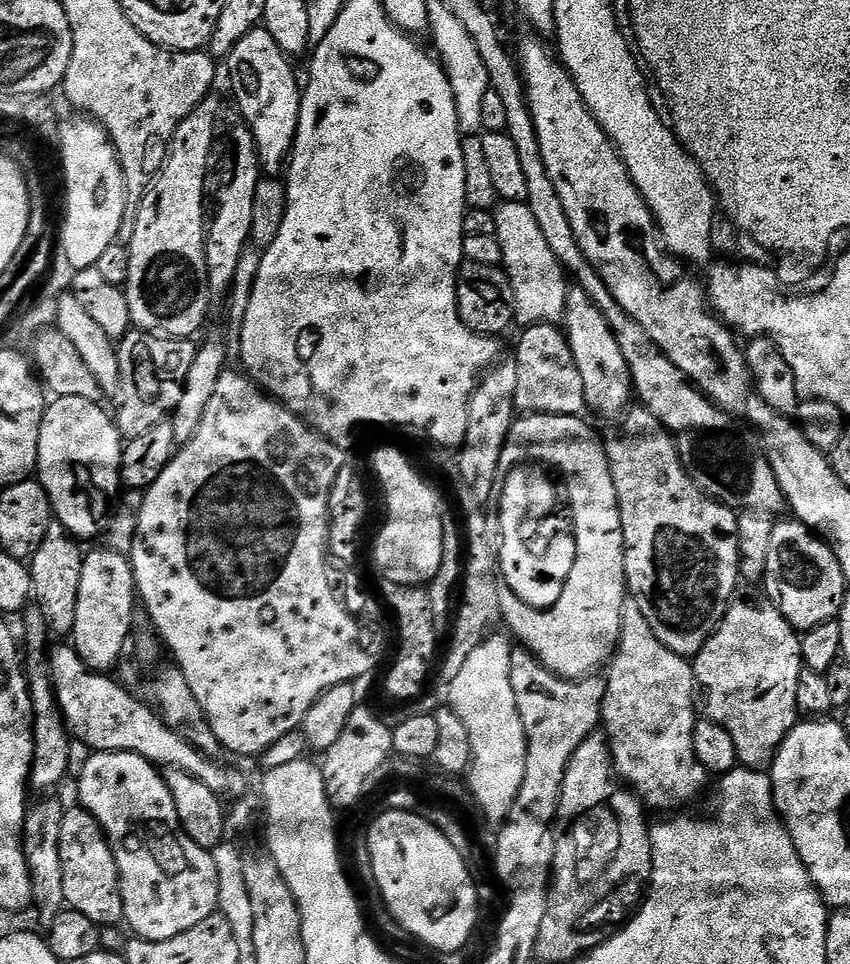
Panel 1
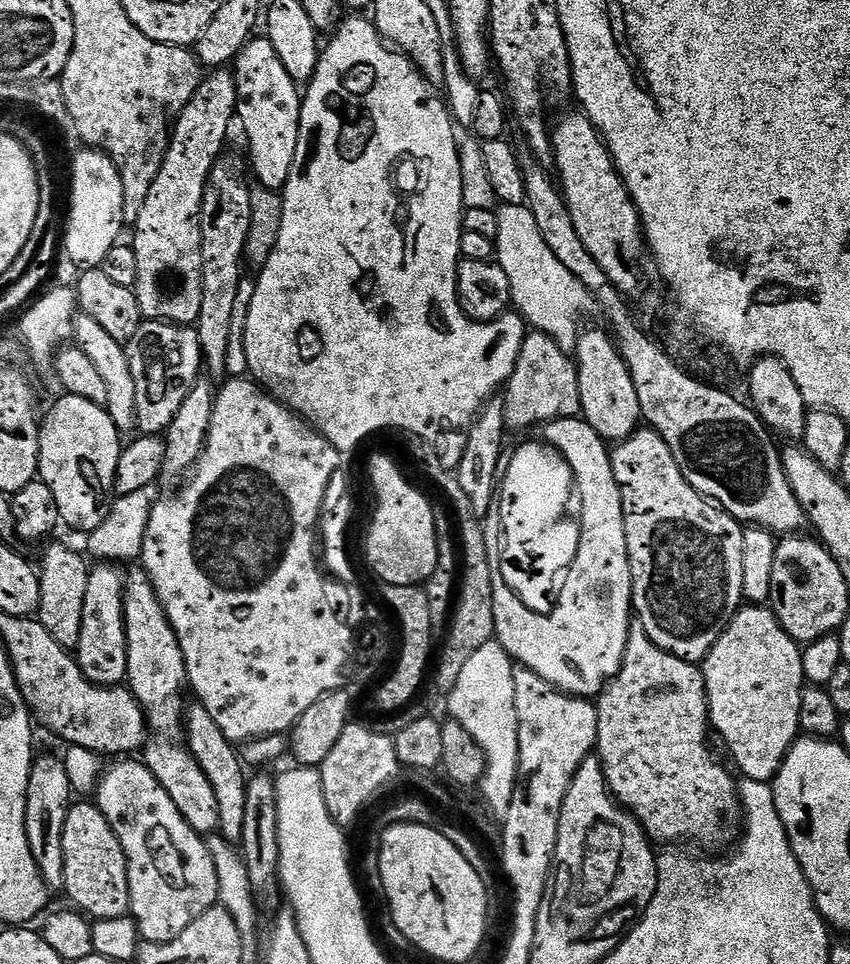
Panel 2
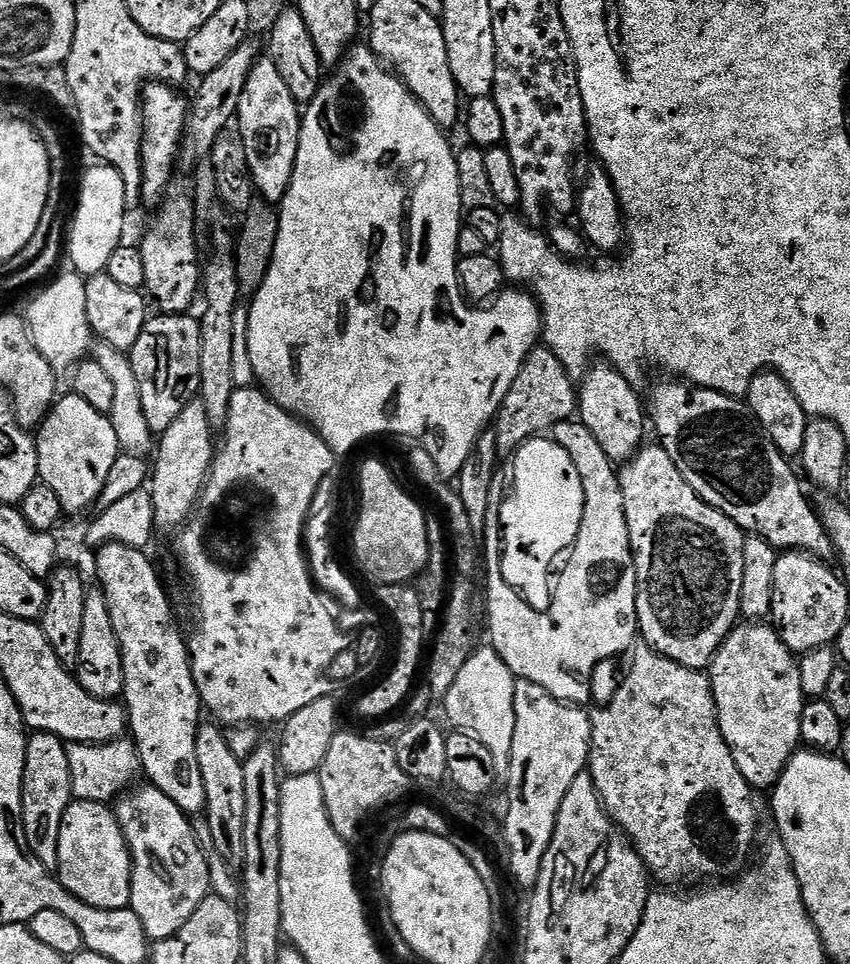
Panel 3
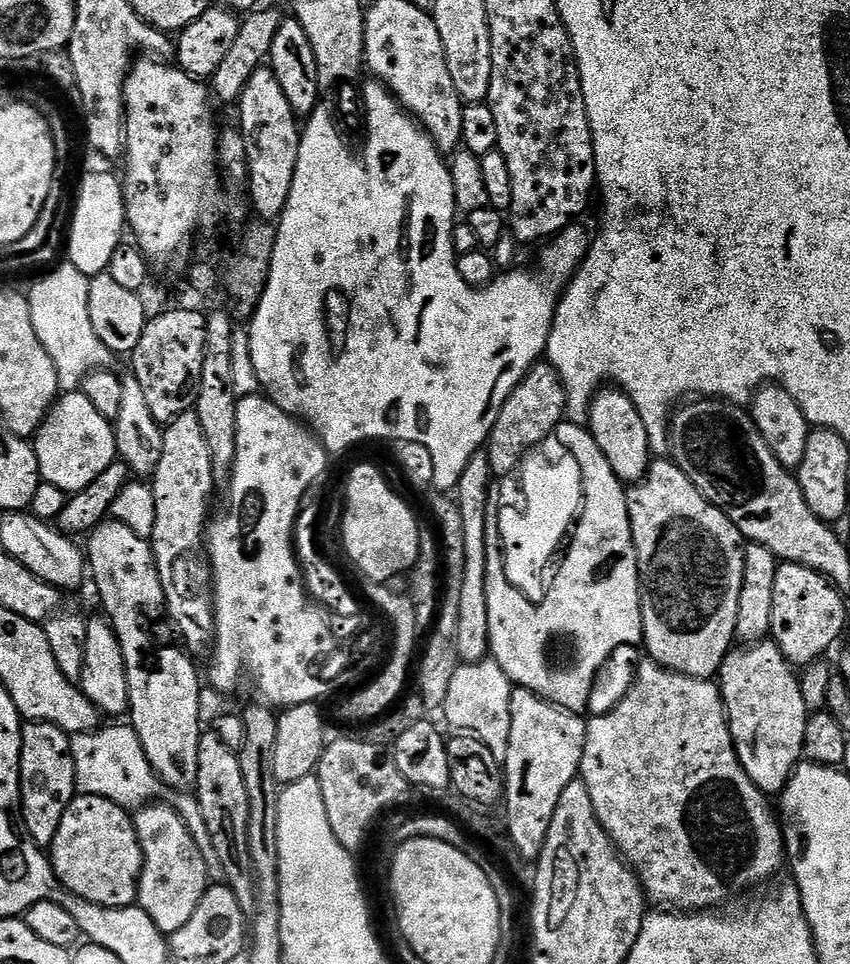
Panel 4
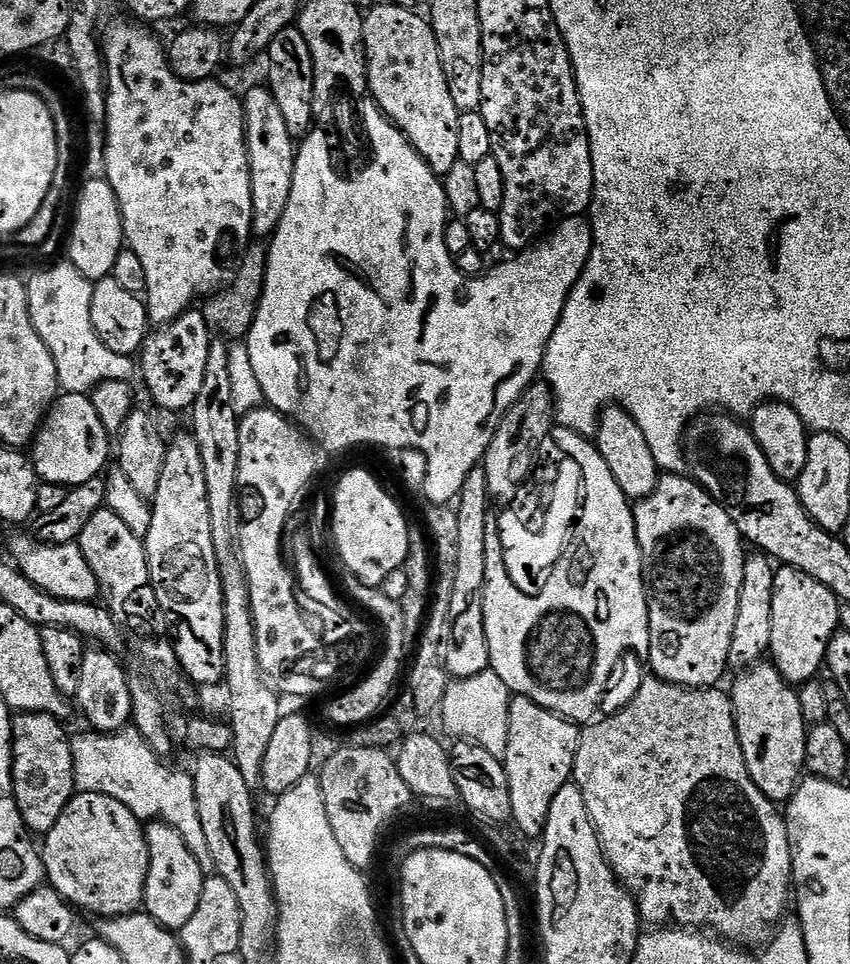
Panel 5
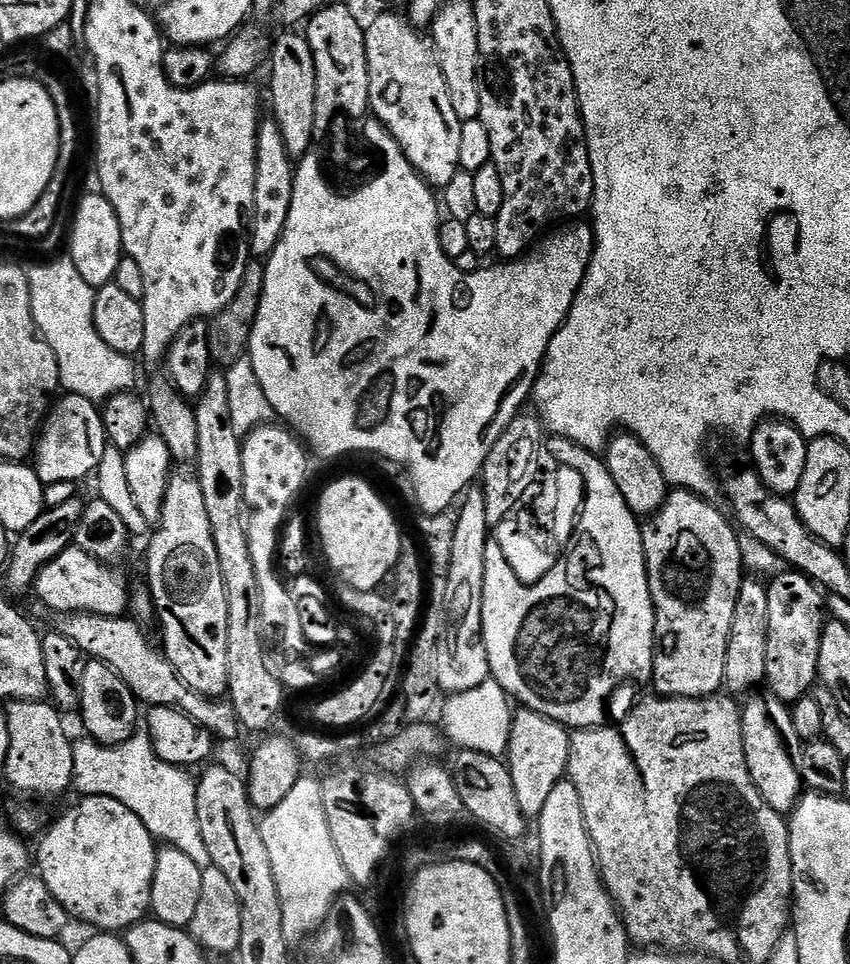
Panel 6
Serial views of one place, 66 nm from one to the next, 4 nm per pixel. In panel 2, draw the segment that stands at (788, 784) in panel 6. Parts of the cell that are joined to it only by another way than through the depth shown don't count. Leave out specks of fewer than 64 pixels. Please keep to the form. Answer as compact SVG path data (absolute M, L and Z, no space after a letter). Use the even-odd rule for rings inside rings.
M744 606L736 613L734 619L728 624L727 630L718 638L718 642L710 651L708 657L702 661L702 671L704 674L704 685L706 686L706 694L708 695L708 719L711 727L718 735L724 739L724 744L728 747L728 752L732 755L734 763L740 767L739 775L749 780L763 780L771 782L776 779L778 770L782 766L782 762L788 757L788 752L792 749L792 745L796 743L801 735L800 719L798 718L798 706L802 702L802 694L806 687L804 679L804 671L802 670L802 658L800 653L801 645L790 638L790 634L786 634L786 630L782 630L782 626L777 622L775 614L771 607L768 606Z

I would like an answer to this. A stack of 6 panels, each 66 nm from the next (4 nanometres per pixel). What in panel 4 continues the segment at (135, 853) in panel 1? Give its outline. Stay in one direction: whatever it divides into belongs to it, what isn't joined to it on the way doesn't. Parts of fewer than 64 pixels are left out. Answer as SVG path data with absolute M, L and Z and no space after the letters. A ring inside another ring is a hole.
M151 802L135 813L134 823L142 850L144 865L140 871L140 889L136 895L138 907L150 914L150 922L158 930L171 934L190 922L202 894L209 886L208 866L195 845L190 830L175 809L163 802Z

